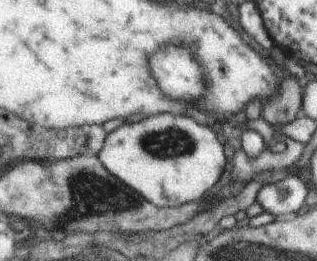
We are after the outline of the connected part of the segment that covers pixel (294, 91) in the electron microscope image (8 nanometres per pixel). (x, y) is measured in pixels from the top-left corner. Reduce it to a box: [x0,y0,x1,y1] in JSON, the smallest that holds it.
[259,76,301,130]

